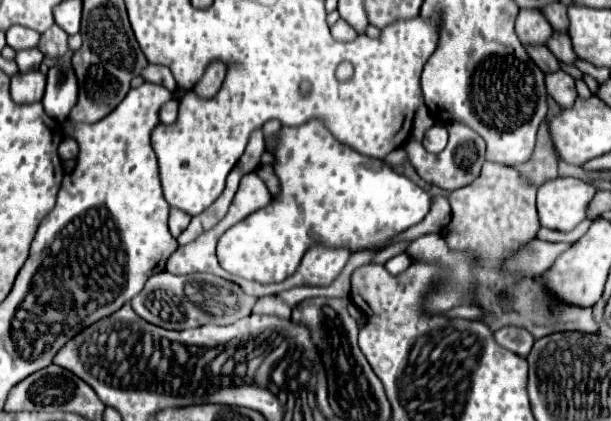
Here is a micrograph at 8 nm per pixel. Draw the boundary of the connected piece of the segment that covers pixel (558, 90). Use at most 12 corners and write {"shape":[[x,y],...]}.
{"shape":[[546,73],[548,95],[560,107],[572,107],[578,97],[574,79]]}

